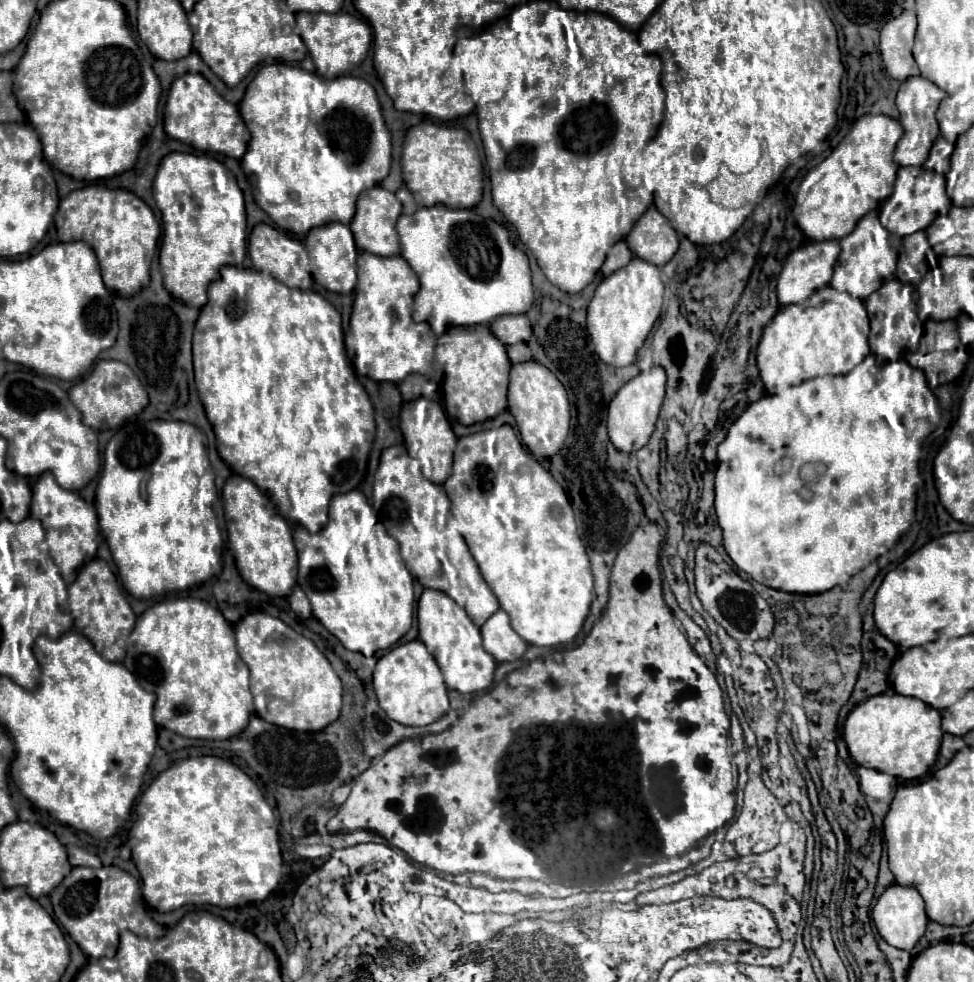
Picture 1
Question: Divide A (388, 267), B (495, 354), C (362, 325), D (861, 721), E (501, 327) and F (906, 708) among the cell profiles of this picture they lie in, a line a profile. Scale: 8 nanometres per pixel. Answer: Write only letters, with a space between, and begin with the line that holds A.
A C
B
D F
E

